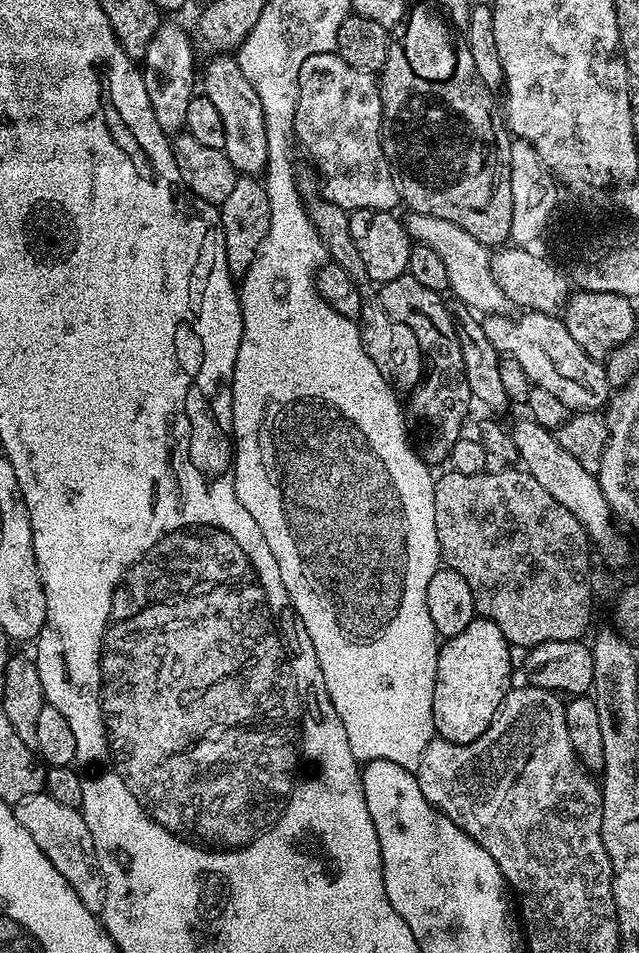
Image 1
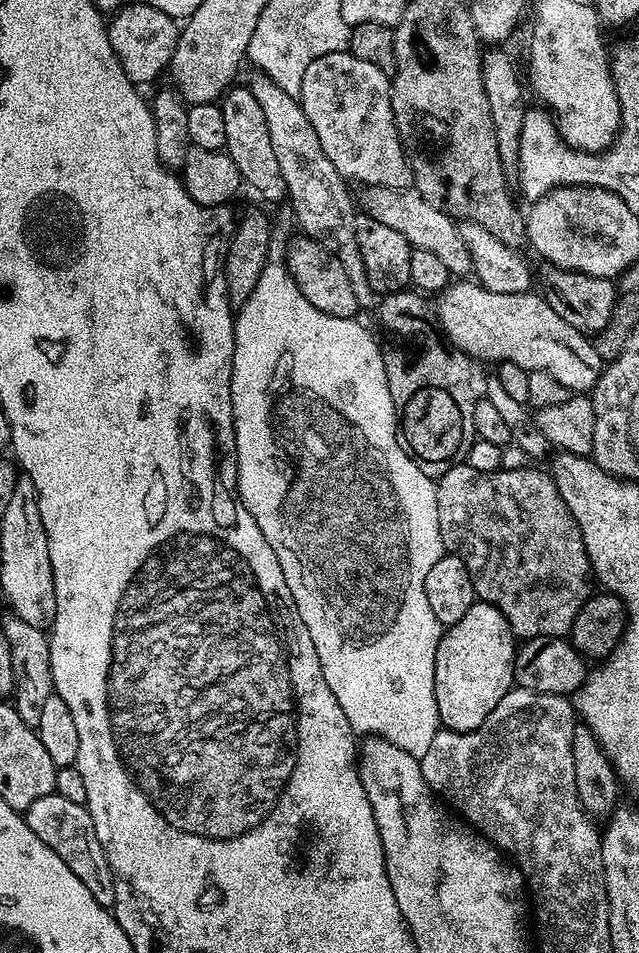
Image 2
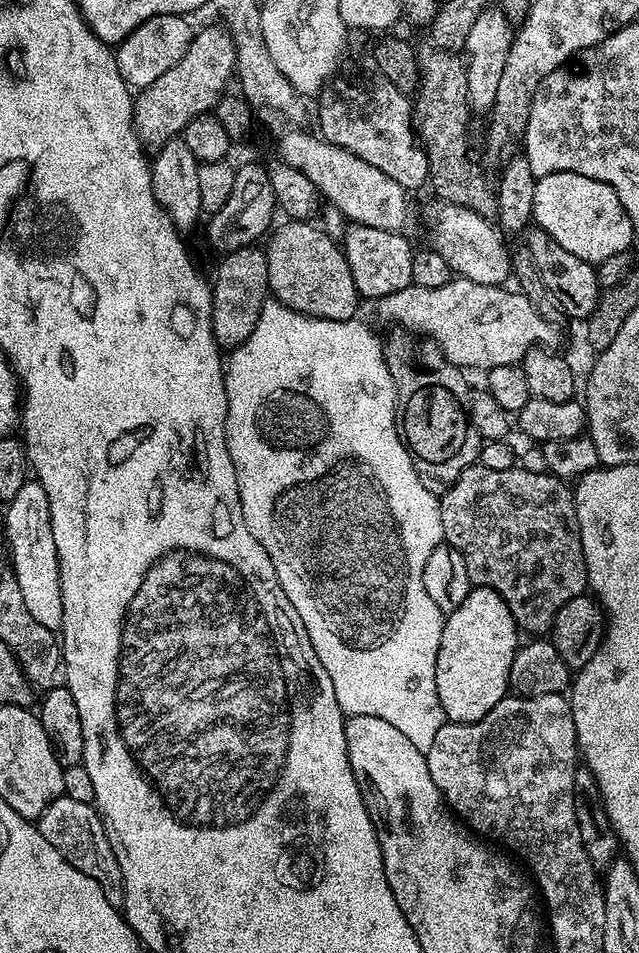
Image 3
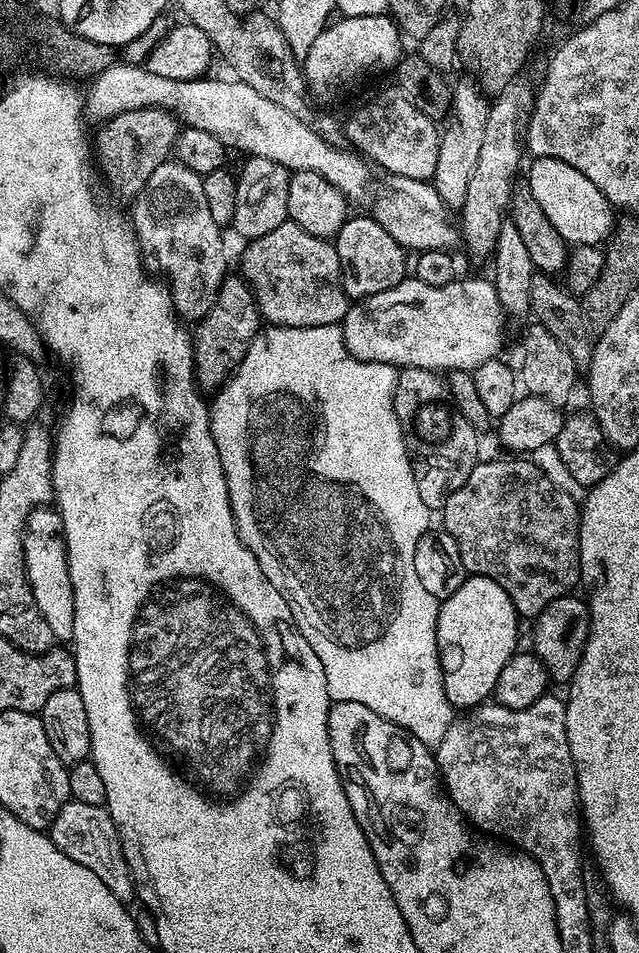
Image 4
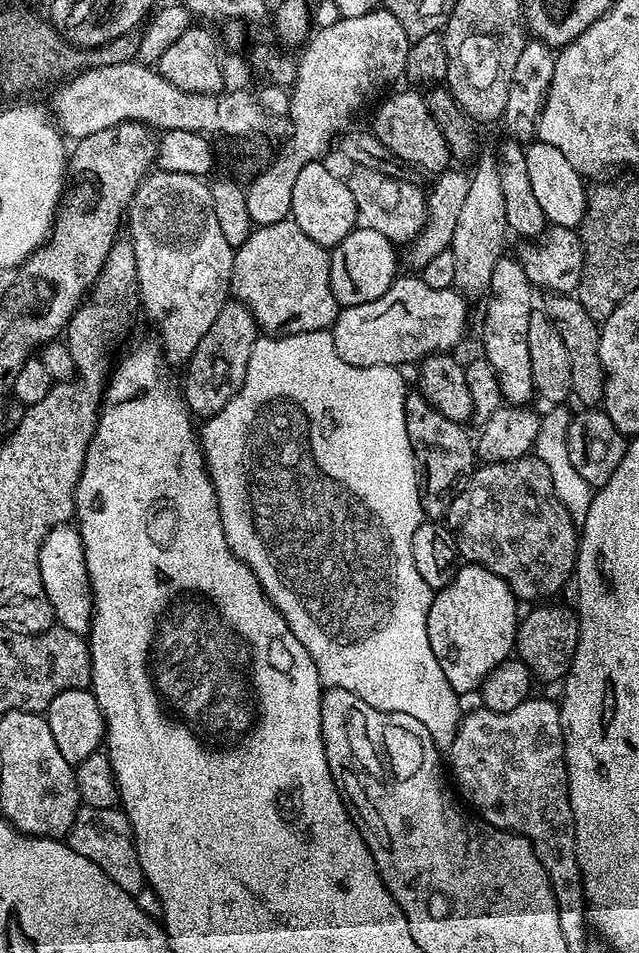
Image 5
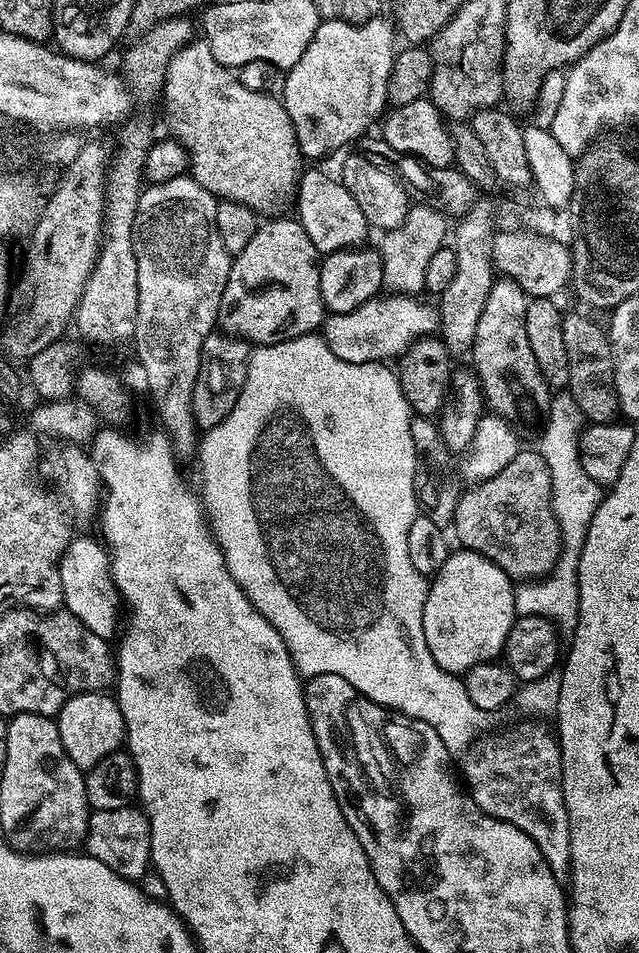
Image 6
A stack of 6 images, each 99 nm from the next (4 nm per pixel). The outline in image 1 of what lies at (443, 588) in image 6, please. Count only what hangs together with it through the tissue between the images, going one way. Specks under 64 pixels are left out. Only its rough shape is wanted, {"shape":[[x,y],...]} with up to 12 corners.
{"shape":[[483,618],[439,645],[434,726],[469,744],[513,683],[502,630]]}

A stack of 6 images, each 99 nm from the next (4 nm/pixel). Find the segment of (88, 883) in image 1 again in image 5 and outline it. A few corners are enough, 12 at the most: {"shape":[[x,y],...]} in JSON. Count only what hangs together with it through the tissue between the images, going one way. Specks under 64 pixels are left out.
{"shape":[[119,807],[77,812],[66,843],[122,890],[146,887]]}

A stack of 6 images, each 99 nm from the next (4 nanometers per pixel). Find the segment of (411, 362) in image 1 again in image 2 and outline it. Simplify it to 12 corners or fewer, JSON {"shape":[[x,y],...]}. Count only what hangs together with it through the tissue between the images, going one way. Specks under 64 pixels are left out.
{"shape":[[250,81],[307,239],[350,278],[361,309],[378,293],[358,250],[358,204],[299,99]]}

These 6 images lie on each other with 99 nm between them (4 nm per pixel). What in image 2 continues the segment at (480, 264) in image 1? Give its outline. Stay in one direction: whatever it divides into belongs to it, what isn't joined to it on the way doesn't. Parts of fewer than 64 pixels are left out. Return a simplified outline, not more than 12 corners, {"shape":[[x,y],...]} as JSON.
{"shape":[[363,189],[363,215],[413,248],[453,277],[472,272],[457,221],[414,190]]}

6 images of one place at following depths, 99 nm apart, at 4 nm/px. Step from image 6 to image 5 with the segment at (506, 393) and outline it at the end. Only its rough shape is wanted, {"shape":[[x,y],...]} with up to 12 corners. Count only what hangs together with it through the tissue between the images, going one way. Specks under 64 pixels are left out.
{"shape":[[519,259],[494,266],[483,359],[509,405],[536,396],[526,334],[534,289]]}

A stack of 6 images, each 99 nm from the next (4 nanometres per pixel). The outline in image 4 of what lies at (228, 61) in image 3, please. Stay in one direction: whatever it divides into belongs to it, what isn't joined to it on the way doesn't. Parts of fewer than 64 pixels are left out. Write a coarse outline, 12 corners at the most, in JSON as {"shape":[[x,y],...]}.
{"shape":[[165,108],[126,110],[94,136],[117,190],[132,198],[173,155]]}

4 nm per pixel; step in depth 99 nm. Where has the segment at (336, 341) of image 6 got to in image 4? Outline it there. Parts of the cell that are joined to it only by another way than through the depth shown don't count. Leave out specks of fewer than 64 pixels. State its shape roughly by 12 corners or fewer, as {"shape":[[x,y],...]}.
{"shape":[[414,278],[349,303],[344,344],[397,370],[501,355],[491,279]]}

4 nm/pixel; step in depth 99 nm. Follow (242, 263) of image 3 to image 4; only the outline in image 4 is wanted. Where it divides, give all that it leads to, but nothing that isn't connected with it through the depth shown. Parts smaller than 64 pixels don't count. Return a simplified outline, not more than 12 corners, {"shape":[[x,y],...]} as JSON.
{"shape":[[225,275],[194,328],[196,382],[223,388],[262,327],[252,287]]}

